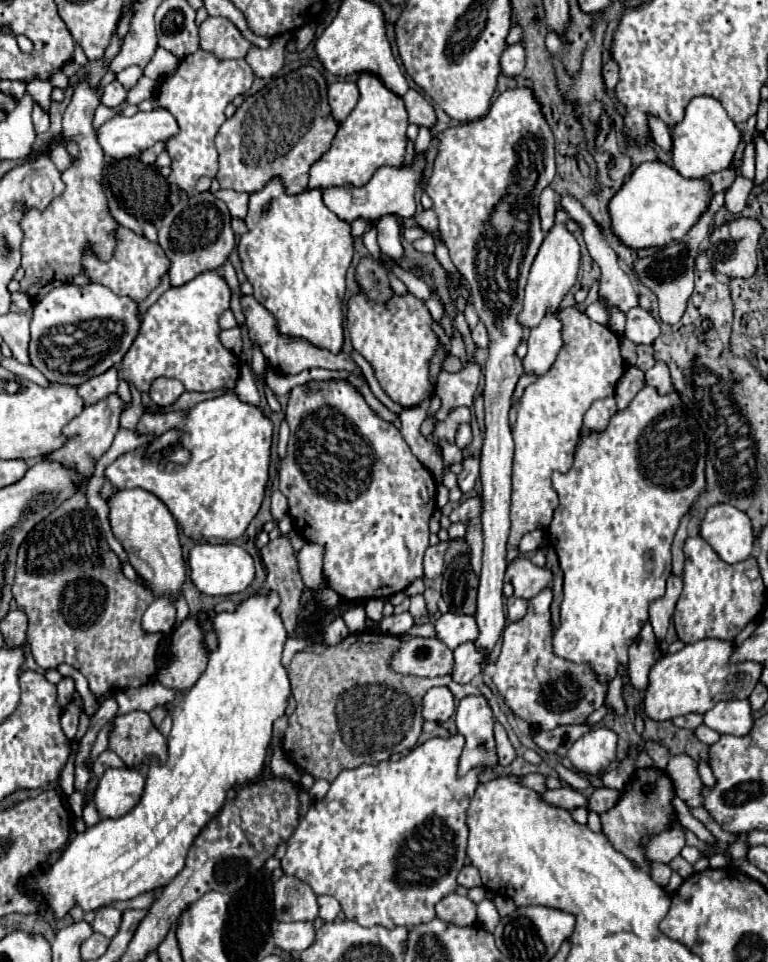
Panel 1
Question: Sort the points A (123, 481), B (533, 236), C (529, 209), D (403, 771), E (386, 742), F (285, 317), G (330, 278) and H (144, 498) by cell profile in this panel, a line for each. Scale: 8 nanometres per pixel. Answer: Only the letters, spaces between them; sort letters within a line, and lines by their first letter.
A
B C
D
E
F G
H

